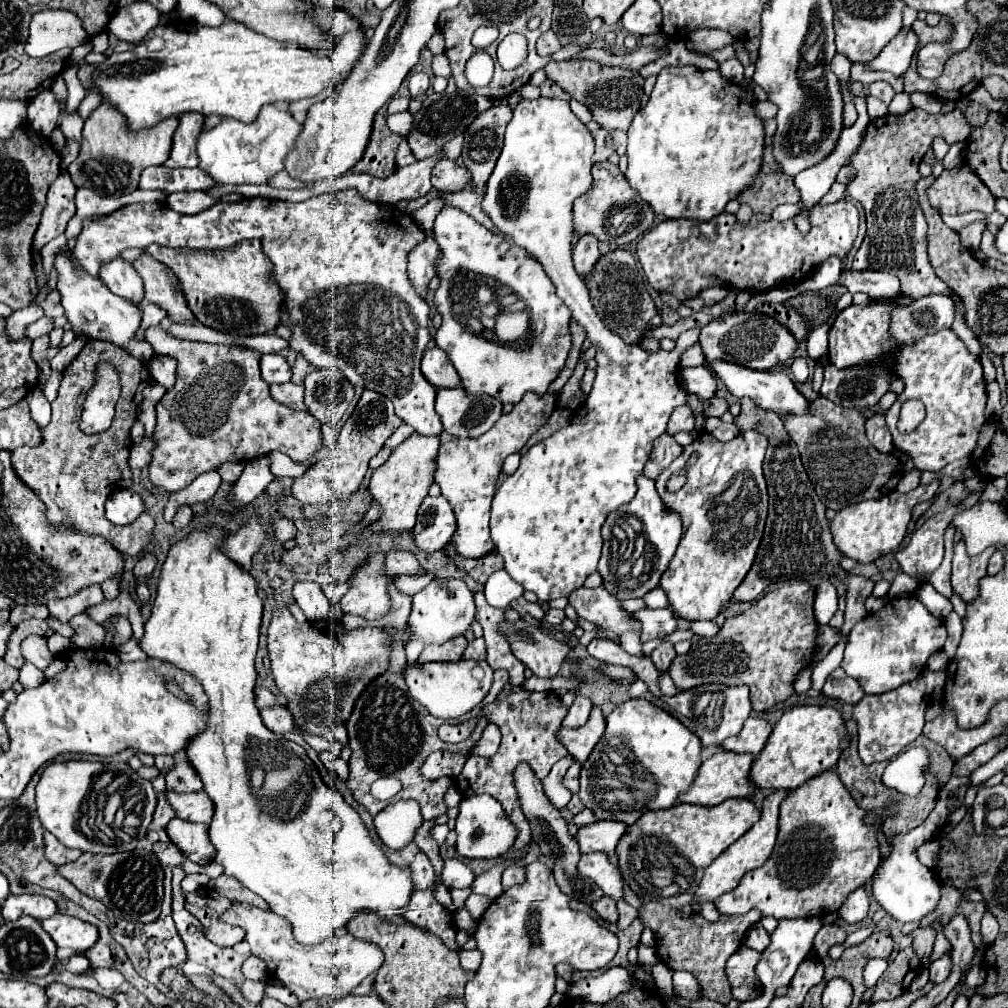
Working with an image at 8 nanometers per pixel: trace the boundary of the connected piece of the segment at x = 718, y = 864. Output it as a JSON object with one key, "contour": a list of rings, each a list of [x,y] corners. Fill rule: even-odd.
{"contour":[[[772,792],[766,800],[764,800],[764,806],[762,806],[762,818],[758,824],[754,824],[754,828],[750,828],[750,832],[746,832],[746,836],[742,836],[742,840],[734,842],[726,852],[722,852],[722,856],[718,856],[718,860],[714,860],[714,864],[710,864],[710,868],[706,868],[704,872],[704,878],[694,894],[694,900],[692,904],[698,904],[698,902],[704,902],[704,900],[716,900],[718,896],[722,896],[724,892],[730,892],[738,886],[738,882],[742,880],[742,876],[758,866],[762,866],[768,858],[770,858],[770,852],[776,844],[776,836],[778,836],[778,808],[780,808],[780,802],[786,798],[788,792]]]}

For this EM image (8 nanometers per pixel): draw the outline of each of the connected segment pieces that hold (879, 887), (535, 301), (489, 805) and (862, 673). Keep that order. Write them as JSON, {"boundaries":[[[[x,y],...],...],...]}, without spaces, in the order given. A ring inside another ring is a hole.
{"boundaries":[[[[951,775],[948,783],[940,790],[938,796],[938,804],[932,810],[932,814],[928,816],[928,820],[924,824],[920,824],[918,828],[906,832],[906,834],[894,834],[888,840],[890,844],[890,854],[878,864],[874,876],[872,876],[872,896],[874,900],[896,920],[900,922],[918,922],[922,920],[928,912],[932,912],[940,900],[940,882],[938,878],[918,860],[916,850],[924,844],[930,842],[940,828],[944,826],[946,818],[948,818],[948,808],[946,808],[946,798],[948,798],[948,790],[958,788],[959,786],[968,785],[970,782],[969,776],[959,777]]],[[[444,206],[436,216],[434,236],[440,246],[440,258],[434,264],[436,276],[440,278],[440,286],[434,292],[434,304],[442,314],[442,326],[436,330],[434,340],[456,368],[466,394],[484,392],[502,404],[518,404],[526,392],[542,396],[564,368],[572,336],[568,330],[570,310],[556,296],[554,284],[540,262],[512,240],[490,232],[472,216],[452,206]],[[482,280],[496,280],[526,302],[532,328],[530,348],[520,350],[508,344],[490,342],[472,334],[462,322],[458,322],[458,300],[476,300],[476,290]]],[[[468,796],[460,802],[460,814],[456,818],[456,854],[462,858],[476,858],[476,860],[490,860],[490,858],[500,858],[504,856],[516,836],[518,830],[514,822],[506,816],[506,812],[500,808],[498,800],[492,796]]],[[[914,596],[888,600],[882,610],[868,614],[848,636],[842,668],[854,678],[864,694],[884,694],[918,678],[928,658],[946,642],[944,622],[932,616]]]]}

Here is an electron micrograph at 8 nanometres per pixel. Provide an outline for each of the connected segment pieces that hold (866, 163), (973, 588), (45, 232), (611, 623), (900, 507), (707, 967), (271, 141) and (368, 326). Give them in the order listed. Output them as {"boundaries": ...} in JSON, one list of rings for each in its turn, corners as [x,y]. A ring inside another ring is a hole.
{"boundaries":[[[[912,108],[906,114],[886,114],[868,124],[858,150],[850,164],[856,168],[856,178],[848,184],[848,194],[866,210],[868,232],[854,256],[852,270],[880,270],[900,278],[902,292],[912,298],[926,294],[950,294],[948,286],[934,274],[926,256],[926,218],[918,204],[916,184],[920,180],[918,164],[932,148],[934,138],[944,138],[948,144],[966,142],[970,126],[962,124],[958,112],[930,114]]],[[[962,542],[954,546],[954,560],[952,560],[952,590],[958,594],[966,604],[974,602],[980,596],[978,582],[986,576],[986,566],[990,556],[994,554],[994,546],[986,548],[980,556],[970,558]]],[[[62,170],[62,174],[50,186],[48,202],[46,202],[40,226],[32,240],[34,254],[40,254],[44,244],[48,244],[52,238],[60,236],[66,230],[68,220],[76,214],[74,194],[76,194],[76,188],[74,188],[74,182],[70,180],[70,174]]],[[[582,586],[568,596],[568,602],[580,618],[618,634],[620,644],[628,654],[646,658],[642,654],[642,642],[638,640],[638,624],[630,620],[630,614],[620,608],[620,600],[614,600],[606,588],[598,586],[590,590]]],[[[938,482],[920,484],[918,488],[914,488],[908,494],[890,492],[878,500],[864,500],[860,504],[854,504],[854,506],[840,510],[834,516],[834,520],[830,522],[830,532],[832,532],[836,548],[840,550],[842,556],[852,558],[856,562],[872,562],[872,560],[878,560],[880,556],[884,556],[888,552],[896,552],[904,540],[912,508],[918,502],[932,498],[936,494],[938,486],[940,486]]],[[[646,902],[640,908],[640,920],[644,926],[648,926],[654,932],[656,952],[662,964],[666,964],[672,970],[692,972],[698,978],[706,998],[720,1004],[728,1004],[732,1000],[724,966],[726,966],[726,960],[742,946],[748,928],[752,928],[760,920],[758,910],[750,910],[748,914],[742,914],[742,916],[720,916],[720,922],[712,924],[712,922],[706,922],[704,916],[698,916],[698,914],[692,916],[690,920],[684,920],[670,906]]],[[[266,104],[258,118],[250,124],[222,120],[216,128],[198,136],[198,168],[202,168],[220,184],[266,184],[276,172],[282,170],[282,160],[290,148],[294,148],[300,128],[302,126],[288,112],[278,110],[274,104]]],[[[354,188],[350,190],[342,190],[336,194],[320,194],[316,198],[304,200],[304,202],[284,202],[284,200],[270,200],[270,198],[244,198],[240,202],[216,202],[214,208],[208,208],[200,214],[188,216],[188,214],[178,214],[174,210],[168,208],[168,204],[160,204],[160,202],[136,202],[136,204],[128,204],[112,214],[106,214],[102,218],[94,218],[88,216],[84,220],[84,228],[76,240],[74,246],[74,258],[78,260],[78,264],[82,264],[82,268],[86,268],[86,272],[90,272],[92,276],[98,276],[100,266],[118,258],[122,250],[126,248],[148,248],[150,244],[160,244],[160,246],[168,246],[168,248],[192,248],[192,250],[208,250],[208,248],[228,248],[238,244],[240,240],[246,238],[260,238],[262,240],[262,252],[266,254],[266,258],[272,262],[272,274],[270,278],[276,282],[276,286],[284,292],[284,302],[280,308],[280,324],[288,326],[292,330],[290,336],[290,348],[296,350],[298,354],[302,354],[310,364],[318,364],[318,368],[328,368],[334,366],[338,368],[354,386],[362,386],[366,390],[374,390],[378,394],[384,394],[386,398],[392,400],[394,410],[398,414],[398,418],[412,426],[418,434],[422,436],[440,436],[442,434],[442,422],[440,416],[434,410],[434,398],[436,398],[436,388],[430,386],[428,380],[424,380],[422,372],[420,372],[420,358],[422,352],[426,350],[426,344],[430,340],[430,330],[428,330],[428,318],[430,318],[430,308],[424,302],[424,298],[414,290],[412,282],[406,276],[406,264],[408,264],[408,252],[410,248],[414,248],[414,244],[420,244],[424,236],[424,230],[420,230],[420,226],[410,218],[408,212],[402,212],[394,206],[384,206],[378,202],[370,202],[364,200]]]]}

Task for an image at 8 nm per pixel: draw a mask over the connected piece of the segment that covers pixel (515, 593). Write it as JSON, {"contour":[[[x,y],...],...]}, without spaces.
{"contour":[[[506,570],[494,572],[494,574],[488,578],[486,586],[484,586],[484,596],[486,596],[486,600],[488,600],[492,606],[500,608],[500,610],[506,610],[508,604],[510,604],[512,600],[516,600],[518,596],[522,596],[522,594],[524,594],[524,588],[522,588],[518,582],[514,582],[514,580],[506,574]]]}

